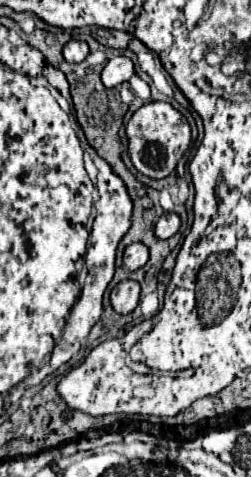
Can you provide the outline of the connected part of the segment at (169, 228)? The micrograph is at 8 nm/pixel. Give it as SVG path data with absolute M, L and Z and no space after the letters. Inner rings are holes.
M165 212L165 214L159 218L159 222L155 224L155 236L157 236L159 240L167 240L167 238L171 238L171 236L177 234L179 226L181 226L179 216L177 216L175 212Z

